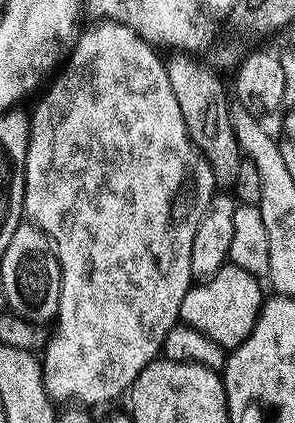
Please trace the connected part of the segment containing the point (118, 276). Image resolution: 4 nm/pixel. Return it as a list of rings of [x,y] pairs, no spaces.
[[[98,21],[90,26],[94,27],[87,31],[85,28],[79,34],[74,50],[70,52],[64,66],[45,88],[46,96],[32,110],[26,150],[26,184],[22,209],[25,218],[50,238],[60,265],[60,301],[56,322],[53,324],[54,336],[45,340],[44,350],[40,355],[42,381],[46,392],[58,405],[88,405],[86,403],[106,403],[121,395],[123,398],[138,374],[154,359],[159,358],[164,337],[168,337],[168,329],[179,322],[180,301],[184,301],[184,293],[188,293],[192,286],[192,241],[196,241],[196,229],[200,229],[200,221],[216,194],[214,173],[205,156],[190,139],[184,125],[184,113],[180,113],[180,105],[176,105],[176,93],[172,93],[172,85],[168,85],[163,56],[128,25]]]

